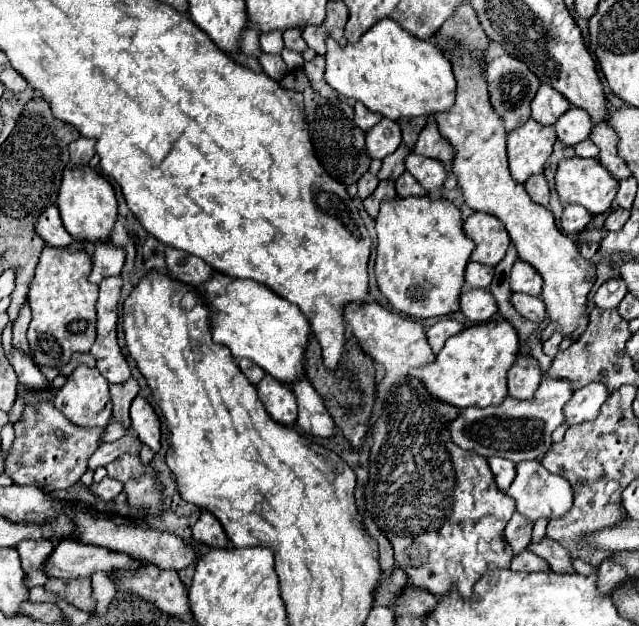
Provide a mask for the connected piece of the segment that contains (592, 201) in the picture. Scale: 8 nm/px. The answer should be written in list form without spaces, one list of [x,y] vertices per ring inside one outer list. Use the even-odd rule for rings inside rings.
[[[571,157],[571,159],[563,159],[557,165],[557,175],[555,175],[555,189],[559,193],[561,205],[583,205],[591,215],[599,215],[605,213],[617,193],[617,179],[611,177],[611,173],[607,173],[607,169],[603,169],[603,165],[597,159],[579,159],[579,157]]]

